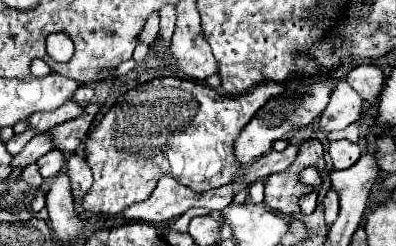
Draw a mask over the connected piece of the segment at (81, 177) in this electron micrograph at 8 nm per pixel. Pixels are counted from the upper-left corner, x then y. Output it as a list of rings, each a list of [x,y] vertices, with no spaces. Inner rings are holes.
[[[74,154],[74,156],[70,156],[66,160],[66,170],[68,170],[70,182],[72,182],[72,196],[74,196],[74,200],[82,200],[86,190],[90,190],[90,186],[92,186],[90,166],[86,164],[86,160],[82,156]]]

